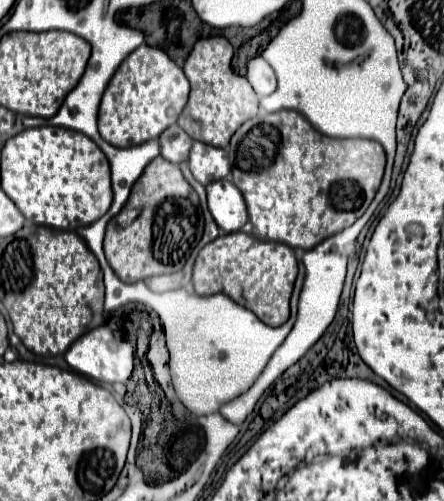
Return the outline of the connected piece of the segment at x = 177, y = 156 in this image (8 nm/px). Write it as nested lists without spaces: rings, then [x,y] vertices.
[[[178,125],[168,127],[162,135],[160,135],[160,149],[162,149],[162,157],[172,161],[172,163],[182,163],[188,159],[190,149],[192,149],[192,137],[180,129]]]

